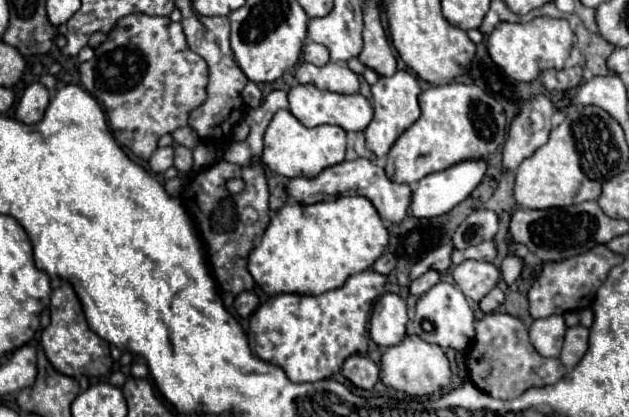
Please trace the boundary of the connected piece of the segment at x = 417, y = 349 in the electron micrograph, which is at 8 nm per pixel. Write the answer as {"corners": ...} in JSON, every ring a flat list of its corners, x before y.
{"corners":[[406,336,402,344,390,346,382,352,380,360,380,380,394,390,406,392,410,396,430,396,452,382,452,370,446,354,442,352,440,346,428,344,420,340,418,336]]}

